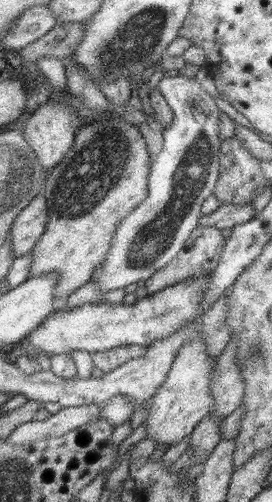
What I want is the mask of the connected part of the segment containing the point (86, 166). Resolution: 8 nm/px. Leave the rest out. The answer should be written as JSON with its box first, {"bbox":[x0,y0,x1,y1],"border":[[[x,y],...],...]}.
{"bbox":[27,112,150,298],"border":[[[116,112],[98,116],[97,119],[94,118],[76,130],[70,151],[67,151],[61,162],[48,172],[42,186],[48,218],[44,232],[30,251],[33,258],[27,277],[47,273],[57,274],[55,298],[70,296],[73,291],[92,279],[96,267],[102,263],[111,247],[114,231],[119,222],[146,198],[150,156],[144,135],[145,132],[127,123]]]}

